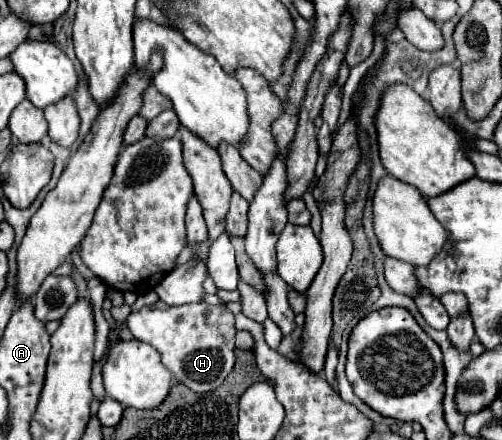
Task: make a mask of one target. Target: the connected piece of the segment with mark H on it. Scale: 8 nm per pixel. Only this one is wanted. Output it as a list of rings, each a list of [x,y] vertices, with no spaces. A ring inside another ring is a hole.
[[[159,301],[151,307],[143,307],[137,313],[131,313],[127,317],[127,329],[135,335],[135,339],[155,347],[163,357],[163,365],[173,373],[173,377],[195,393],[215,391],[233,371],[237,329],[235,315],[227,309],[227,305],[209,305],[201,301],[167,307]]]

